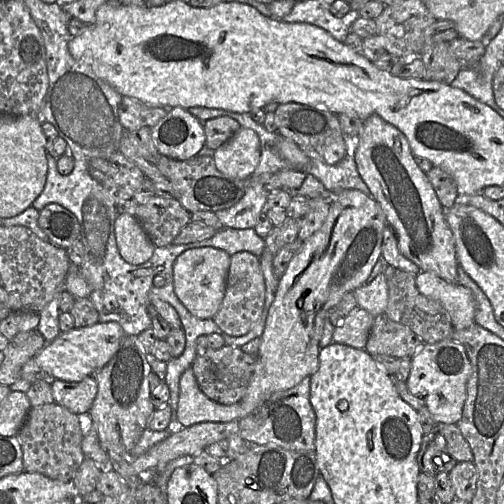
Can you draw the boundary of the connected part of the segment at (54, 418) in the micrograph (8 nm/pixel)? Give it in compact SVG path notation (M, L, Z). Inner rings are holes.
M57 403L31 407L17 437L26 472L40 473L50 479L71 482L86 458L81 443L85 424L76 414Z

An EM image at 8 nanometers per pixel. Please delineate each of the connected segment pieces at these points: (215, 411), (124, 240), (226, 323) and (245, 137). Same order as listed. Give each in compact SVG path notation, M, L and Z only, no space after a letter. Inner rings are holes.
M191 367L180 377L177 420L186 428L201 422L231 422L246 417L239 403L223 405L209 399L199 388Z
M118 214L114 231L117 248L126 262L141 265L152 257L155 246L135 216Z
M250 252L235 253L230 258L225 295L213 320L227 335L239 337L248 333L260 319L266 296L266 286L260 259Z
M241 127L228 141L215 150L216 168L225 176L245 180L260 161L260 140L255 131Z

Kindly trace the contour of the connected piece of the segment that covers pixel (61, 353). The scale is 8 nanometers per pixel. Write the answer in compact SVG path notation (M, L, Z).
M98 322L91 326L61 332L58 337L39 351L34 359L52 379L80 382L95 374L111 360L118 351L124 337L124 331L119 323Z

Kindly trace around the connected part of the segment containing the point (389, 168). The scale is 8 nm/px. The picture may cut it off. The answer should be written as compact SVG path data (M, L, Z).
M373 114L364 120L362 132L358 136L355 161L358 172L370 189L372 197L380 204L387 223L394 229L402 255L415 263L420 271L429 271L448 282L458 283L455 241L446 222L444 208L439 202L427 174L417 165L407 137L379 115Z

